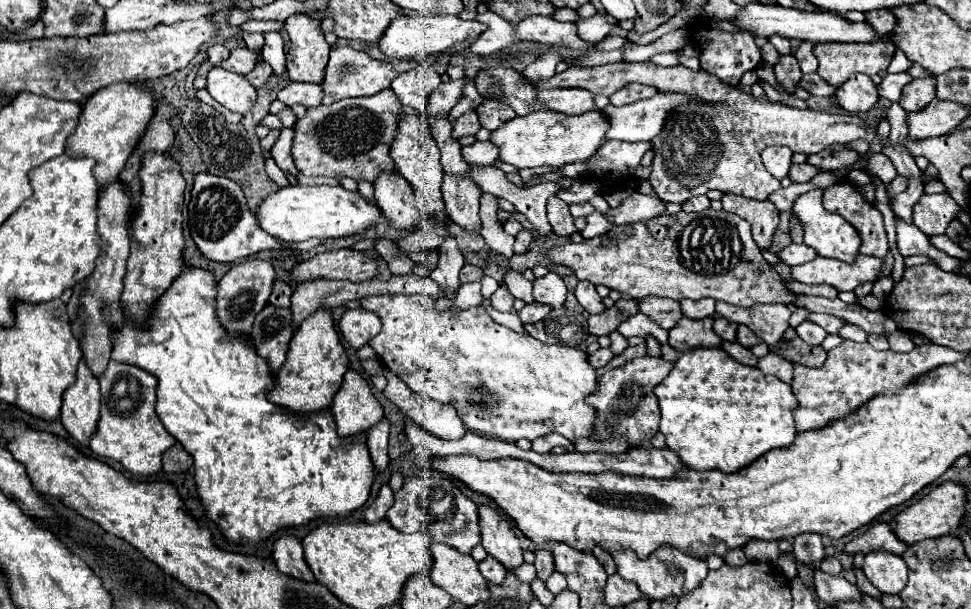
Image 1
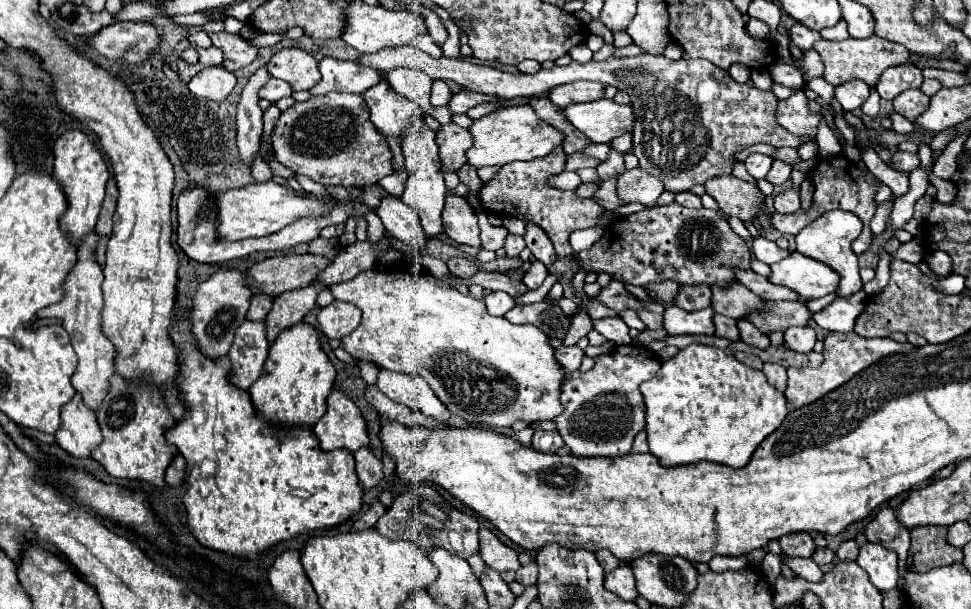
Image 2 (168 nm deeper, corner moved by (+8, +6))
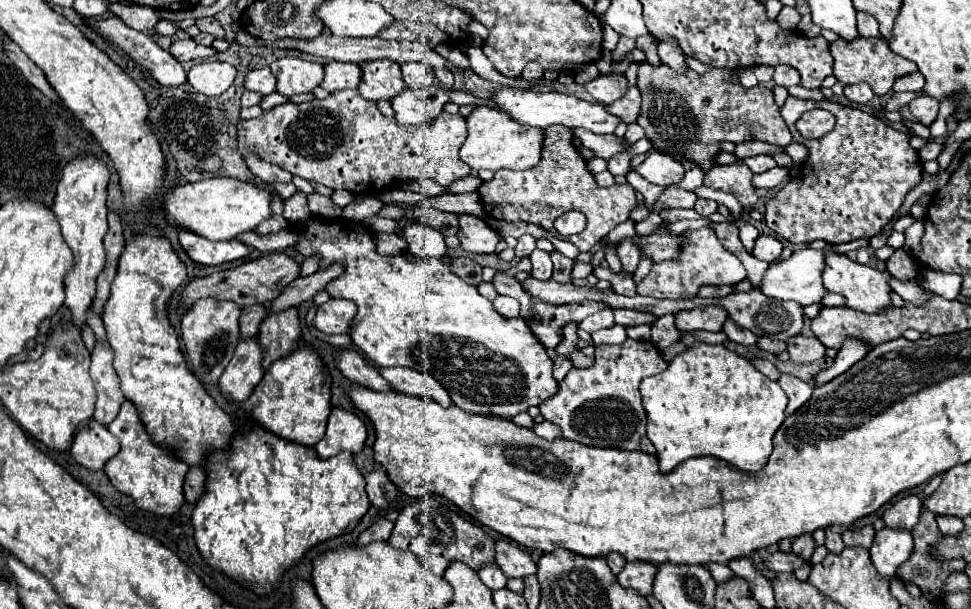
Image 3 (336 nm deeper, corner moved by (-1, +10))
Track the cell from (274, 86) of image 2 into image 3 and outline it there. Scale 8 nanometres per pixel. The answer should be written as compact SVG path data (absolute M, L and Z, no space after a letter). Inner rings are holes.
M261 67L261 69L253 69L245 75L245 89L247 91L255 91L261 95L269 95L275 91L275 77L269 71L269 67Z

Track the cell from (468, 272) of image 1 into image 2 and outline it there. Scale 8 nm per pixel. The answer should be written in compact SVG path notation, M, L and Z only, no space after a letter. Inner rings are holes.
M454 257L448 261L448 269L456 277L470 277L478 271L478 265L476 265L476 261L470 261L466 257Z

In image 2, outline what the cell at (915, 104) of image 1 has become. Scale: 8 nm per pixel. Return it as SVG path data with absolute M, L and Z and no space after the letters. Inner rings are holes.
M910 89L910 91L900 93L892 103L894 103L896 113L914 121L928 107L928 101L930 101L930 97L924 97L922 89Z

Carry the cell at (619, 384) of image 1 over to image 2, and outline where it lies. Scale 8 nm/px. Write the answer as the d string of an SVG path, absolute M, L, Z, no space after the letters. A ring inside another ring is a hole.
M620 345L596 357L596 365L582 373L568 373L562 385L564 413L556 417L558 433L576 457L616 457L630 453L638 431L646 427L646 405L640 383L652 379L660 369L656 355L640 345Z

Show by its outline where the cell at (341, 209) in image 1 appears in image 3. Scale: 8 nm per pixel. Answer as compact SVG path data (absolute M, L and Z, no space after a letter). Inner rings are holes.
M211 177L197 183L173 187L165 195L163 213L169 225L197 233L209 241L229 241L239 233L255 229L261 221L269 219L271 195L257 189L253 183L243 183L229 177Z

